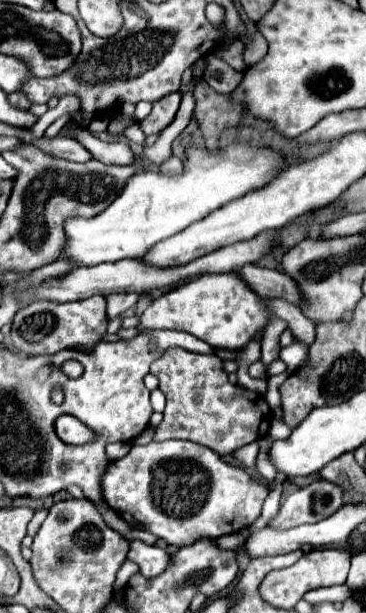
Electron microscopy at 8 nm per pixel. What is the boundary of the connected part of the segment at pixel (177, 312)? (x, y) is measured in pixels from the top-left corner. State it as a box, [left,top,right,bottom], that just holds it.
[139,273,269,351]

